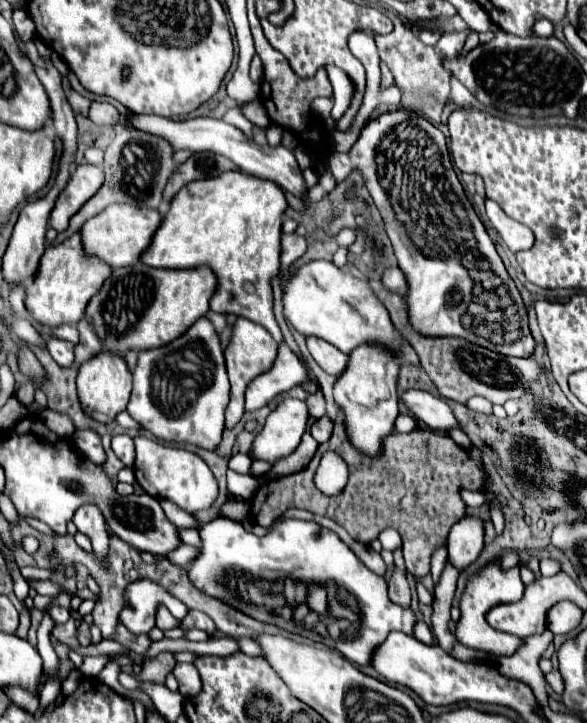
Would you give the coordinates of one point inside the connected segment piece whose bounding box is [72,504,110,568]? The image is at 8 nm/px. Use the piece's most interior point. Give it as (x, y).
(88, 520)

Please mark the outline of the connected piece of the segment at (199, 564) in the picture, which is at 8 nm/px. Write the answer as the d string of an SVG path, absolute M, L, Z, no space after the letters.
M214 518L206 522L200 530L200 548L198 556L190 562L188 568L188 580L198 588L200 592L206 592L212 598L218 598L220 602L226 602L232 606L232 592L222 582L228 570L242 570L250 574L258 574L258 578L269 581L284 580L285 574L294 580L302 582L334 582L338 586L344 586L358 602L360 608L360 630L354 640L332 640L328 636L320 636L314 630L304 630L304 626L286 624L286 630L296 632L308 640L322 642L330 648L336 648L344 658L348 658L352 664L358 666L370 666L374 650L386 640L388 632L400 630L408 636L414 636L414 626L418 622L416 614L410 608L402 608L394 604L388 598L386 580L382 576L376 576L370 572L356 556L354 552L338 538L336 532L322 528L314 522L294 520L294 518L282 518L272 524L272 530L264 536L254 536L242 528L242 524L232 522L228 518Z

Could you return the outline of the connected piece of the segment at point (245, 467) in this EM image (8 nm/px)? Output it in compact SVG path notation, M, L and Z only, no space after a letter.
M236 454L236 456L232 456L230 462L228 462L228 468L230 468L230 470L234 470L234 472L238 472L238 474L250 474L250 476L254 476L252 470L250 470L250 466L252 466L252 460L250 460L248 454Z

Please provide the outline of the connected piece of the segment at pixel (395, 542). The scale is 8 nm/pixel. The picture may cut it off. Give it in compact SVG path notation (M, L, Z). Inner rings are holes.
M392 528L384 530L384 532L378 536L378 540L380 540L382 548L384 548L384 550L390 550L390 552L398 550L398 548L400 548L400 544L402 544L402 540L400 540L398 532L396 532L396 530L392 530Z

